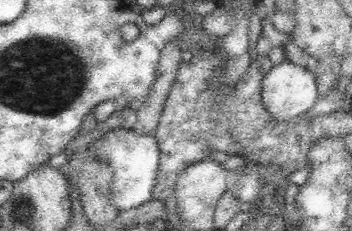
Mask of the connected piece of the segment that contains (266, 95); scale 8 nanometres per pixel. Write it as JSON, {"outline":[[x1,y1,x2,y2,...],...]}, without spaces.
{"outline":[[284,59,262,79,261,95,270,115,283,121,308,113,319,94,314,72]]}

